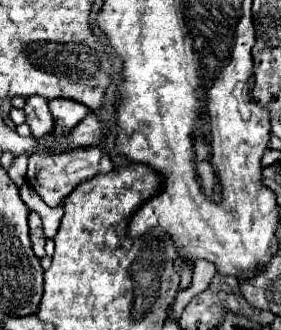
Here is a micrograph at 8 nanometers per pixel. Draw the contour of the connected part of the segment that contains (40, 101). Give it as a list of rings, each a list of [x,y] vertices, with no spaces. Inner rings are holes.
[[[38,96],[26,98],[24,112],[26,112],[26,124],[30,126],[34,138],[44,138],[44,136],[52,134],[54,118],[48,110],[48,100],[46,98],[38,98]]]

